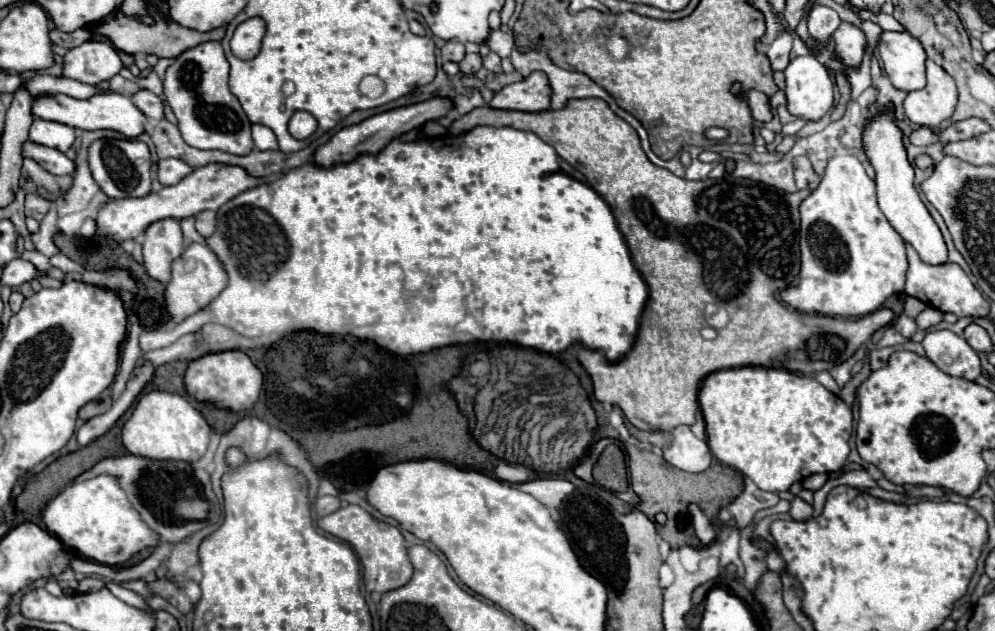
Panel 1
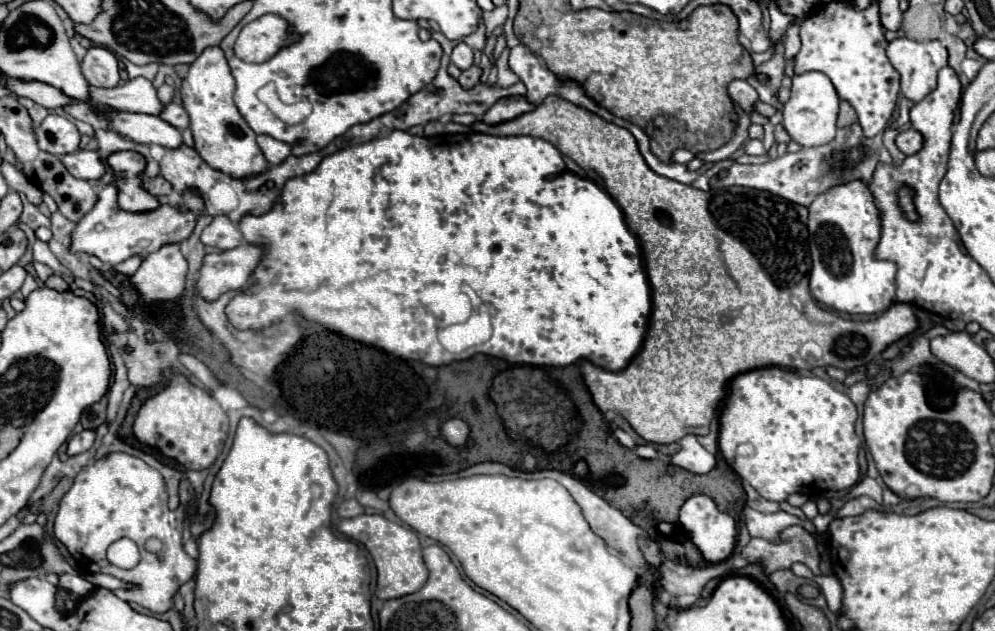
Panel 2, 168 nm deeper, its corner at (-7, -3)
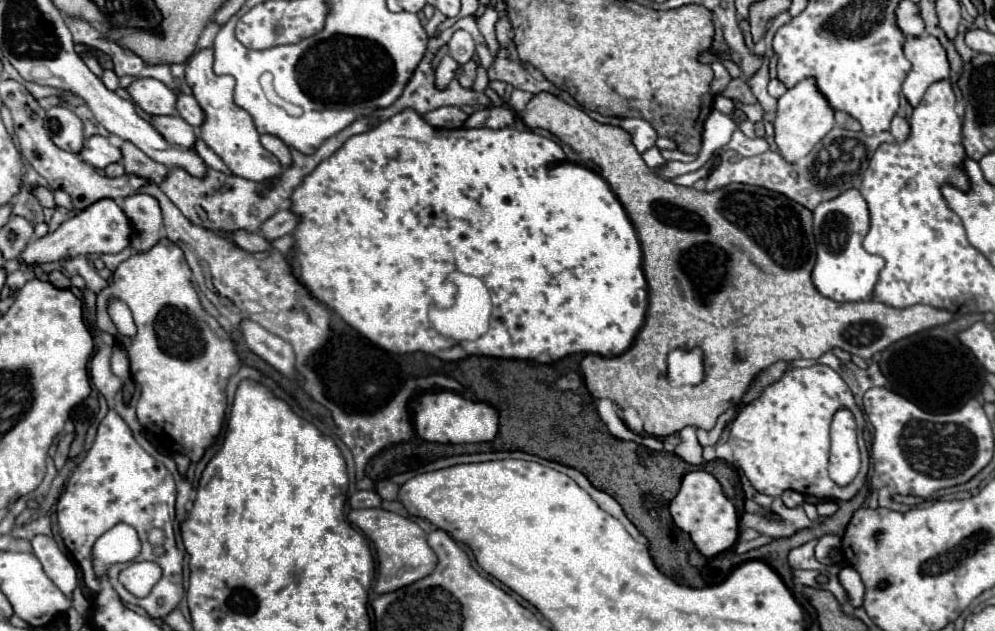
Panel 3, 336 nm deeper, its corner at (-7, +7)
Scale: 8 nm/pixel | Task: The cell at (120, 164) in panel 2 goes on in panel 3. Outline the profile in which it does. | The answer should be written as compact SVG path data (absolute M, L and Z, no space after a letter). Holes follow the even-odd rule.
M131 194L123 198L123 212L129 216L135 236L131 238L131 246L139 252L149 250L157 240L163 224L163 216L159 210L159 202L149 194Z

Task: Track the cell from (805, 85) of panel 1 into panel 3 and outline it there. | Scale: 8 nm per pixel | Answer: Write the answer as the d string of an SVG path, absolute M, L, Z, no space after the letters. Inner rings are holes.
M805 78L779 98L779 108L775 118L775 142L787 162L795 162L807 156L813 150L813 146L819 144L833 126L835 118L831 104L827 102L827 98L823 98L823 94L819 94L815 78Z

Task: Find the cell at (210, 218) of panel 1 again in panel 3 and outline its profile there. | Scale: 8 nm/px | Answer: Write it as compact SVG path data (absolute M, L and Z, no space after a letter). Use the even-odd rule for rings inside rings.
M235 230L233 232L233 242L247 252L261 252L269 248L269 242L257 234L257 232L247 232L247 230Z

